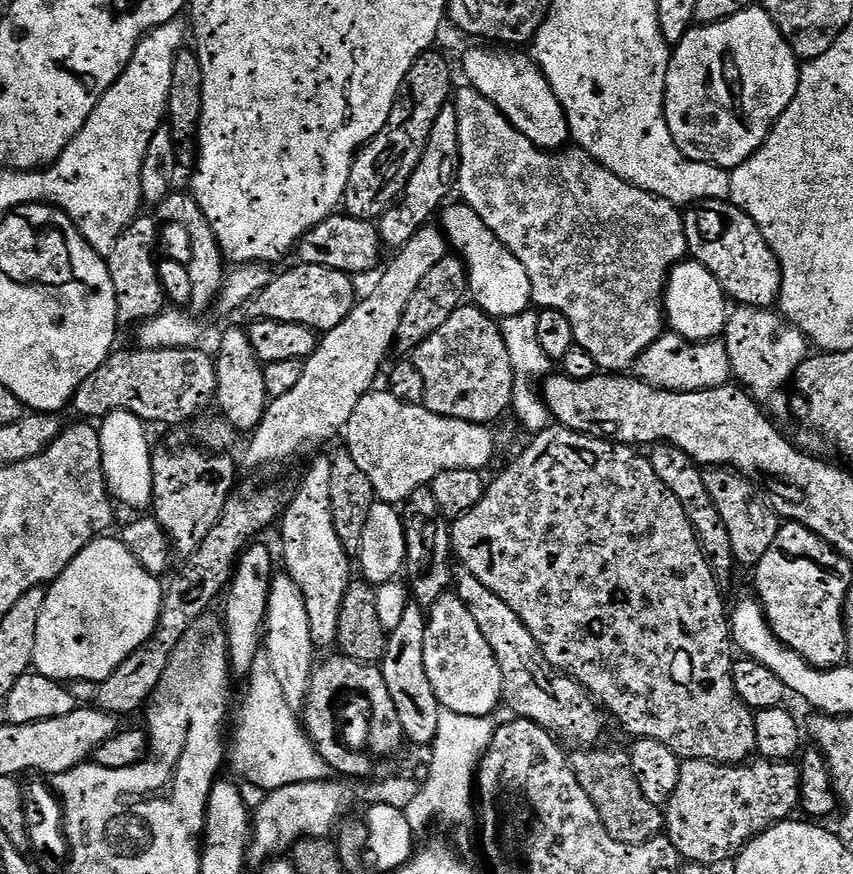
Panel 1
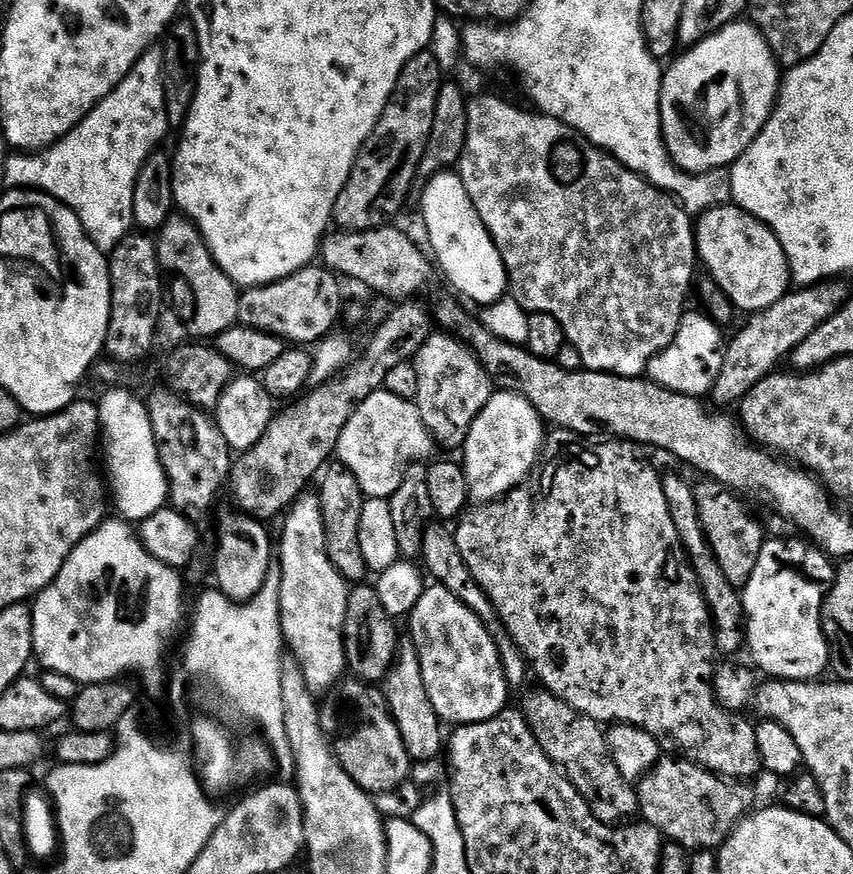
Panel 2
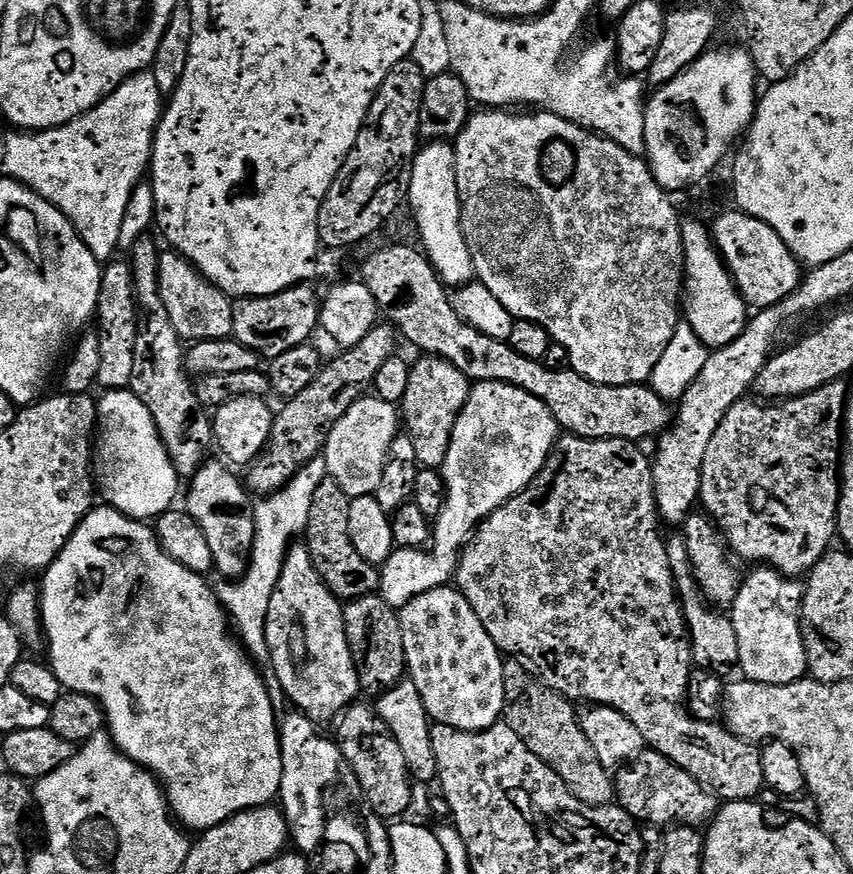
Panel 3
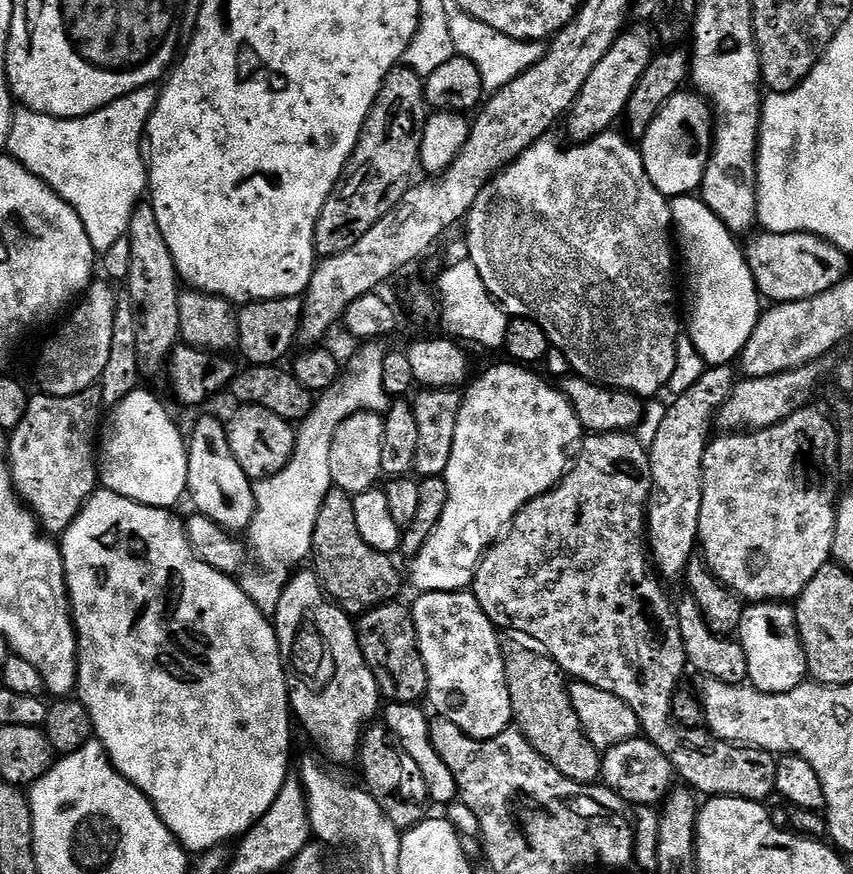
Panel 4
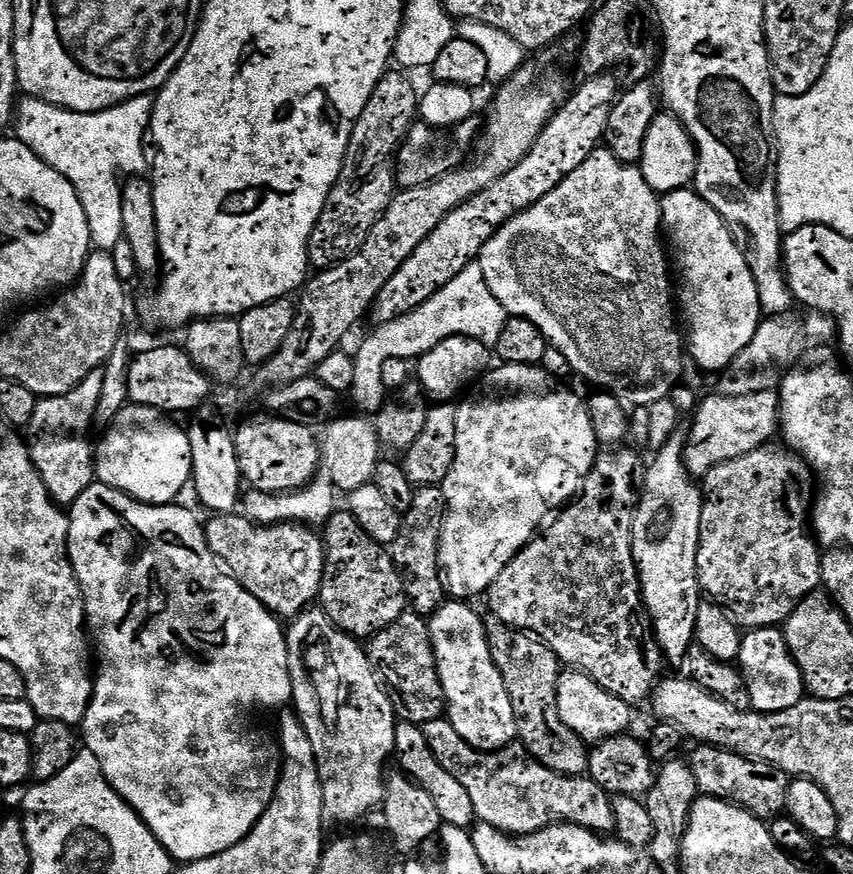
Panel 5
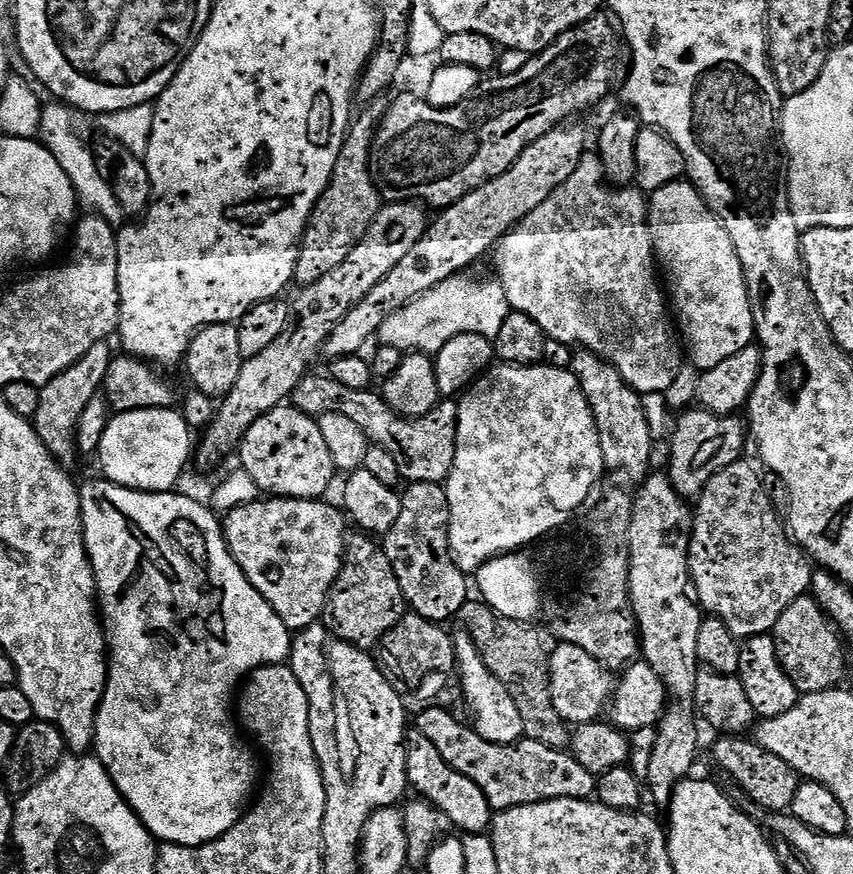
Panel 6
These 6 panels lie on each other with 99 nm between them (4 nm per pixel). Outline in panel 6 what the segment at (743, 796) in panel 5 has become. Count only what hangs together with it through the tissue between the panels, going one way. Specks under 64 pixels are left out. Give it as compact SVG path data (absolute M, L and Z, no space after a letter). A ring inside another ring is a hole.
M724 736L716 744L712 756L722 771L728 772L728 776L742 788L746 795L760 808L768 808L769 813L787 813L792 806L792 799L802 783L801 777L778 754L770 754L755 739L741 738L740 736Z

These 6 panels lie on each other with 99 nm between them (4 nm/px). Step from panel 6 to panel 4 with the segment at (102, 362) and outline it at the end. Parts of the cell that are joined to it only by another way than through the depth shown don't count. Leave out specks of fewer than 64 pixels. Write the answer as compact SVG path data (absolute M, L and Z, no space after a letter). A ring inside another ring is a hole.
M99 387L88 388L85 392L79 392L77 396L50 396L47 394L36 394L28 401L26 418L18 427L11 429L8 441L8 466L12 470L12 484L16 488L16 495L24 501L27 508L32 511L33 516L40 521L40 527L48 534L62 534L74 522L74 518L84 509L84 503L92 497L92 493L98 488L97 461L98 461L98 438L96 431L100 428L100 412L102 413L102 401L100 399Z

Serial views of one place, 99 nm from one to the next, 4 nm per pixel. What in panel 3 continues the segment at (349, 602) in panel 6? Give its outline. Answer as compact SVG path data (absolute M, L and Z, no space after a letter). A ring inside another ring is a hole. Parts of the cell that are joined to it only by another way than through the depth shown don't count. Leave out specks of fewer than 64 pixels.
M331 478L324 480L314 496L306 533L312 559L316 561L325 584L344 602L380 591L381 569L364 558L352 541L351 510L352 500L344 493L340 483Z

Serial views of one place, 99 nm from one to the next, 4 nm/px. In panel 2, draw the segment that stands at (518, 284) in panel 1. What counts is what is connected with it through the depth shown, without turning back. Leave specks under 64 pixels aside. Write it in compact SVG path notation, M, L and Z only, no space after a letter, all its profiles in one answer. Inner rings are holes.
M440 170L429 176L432 177L424 188L420 208L424 211L424 228L428 231L427 247L430 252L432 247L431 255L439 271L440 268L444 271L445 278L461 292L459 295L465 301L487 306L505 299L510 288L508 270L490 230L486 230L470 194L466 194L459 171Z

